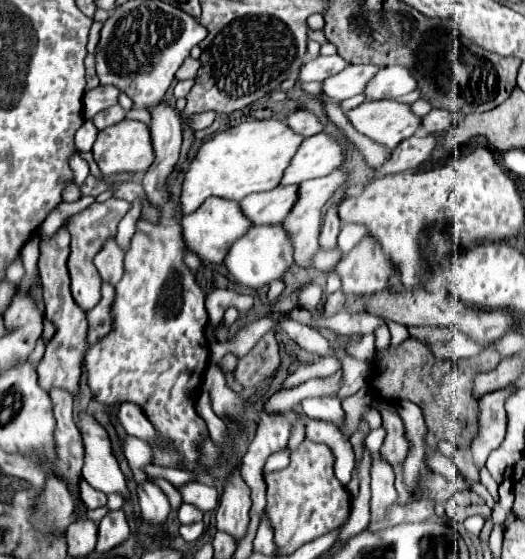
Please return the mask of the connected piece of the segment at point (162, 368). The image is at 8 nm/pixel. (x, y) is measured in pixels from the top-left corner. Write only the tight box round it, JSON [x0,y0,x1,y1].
[85,101,209,471]

